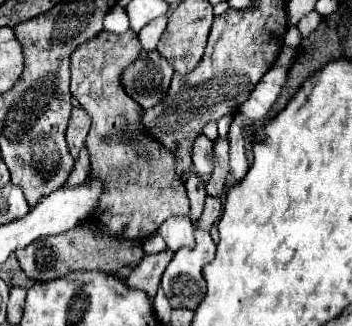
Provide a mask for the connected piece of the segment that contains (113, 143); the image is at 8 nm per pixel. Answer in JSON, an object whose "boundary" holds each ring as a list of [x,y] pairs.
{"boundary":[[[101,31],[71,55],[71,95],[93,119],[85,143],[91,159],[87,181],[99,179],[103,183],[101,199],[87,221],[103,225],[117,239],[131,239],[135,243],[155,235],[167,217],[189,213],[189,199],[183,177],[177,175],[175,155],[155,139],[147,139],[141,125],[143,109],[121,85],[121,73],[139,53],[141,43],[133,31],[123,35]]]}

